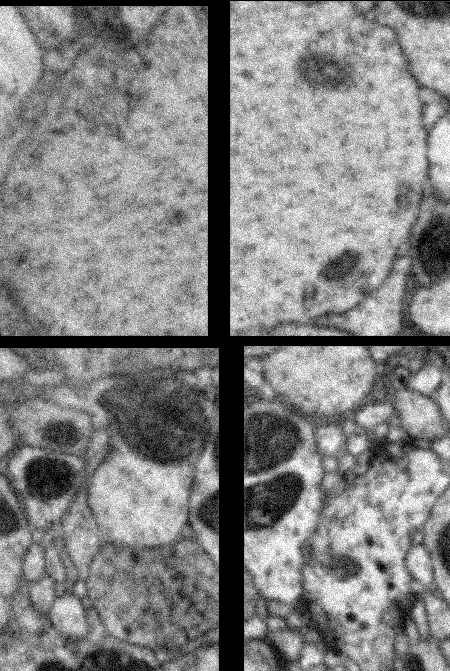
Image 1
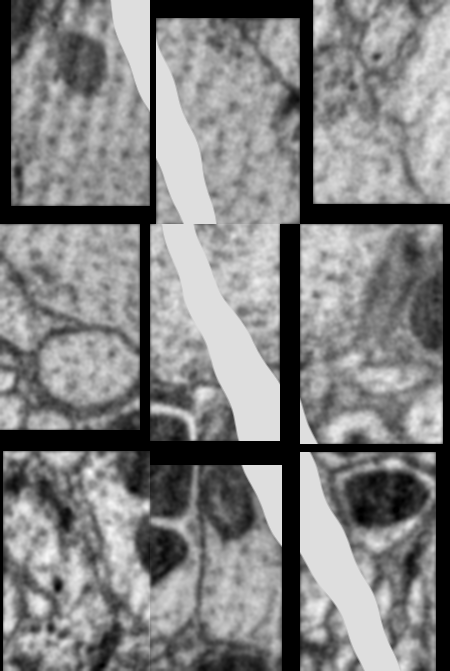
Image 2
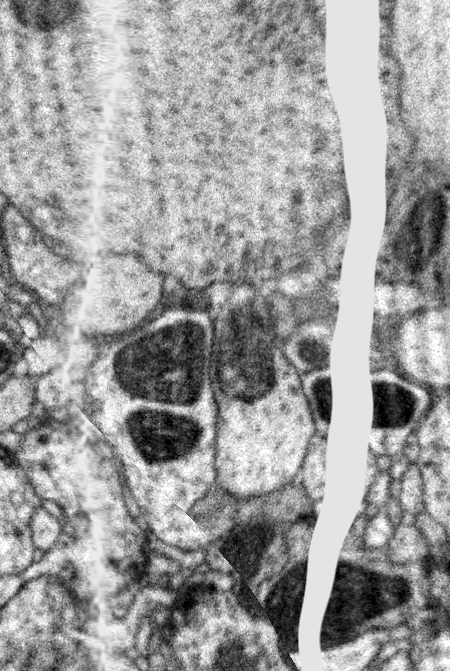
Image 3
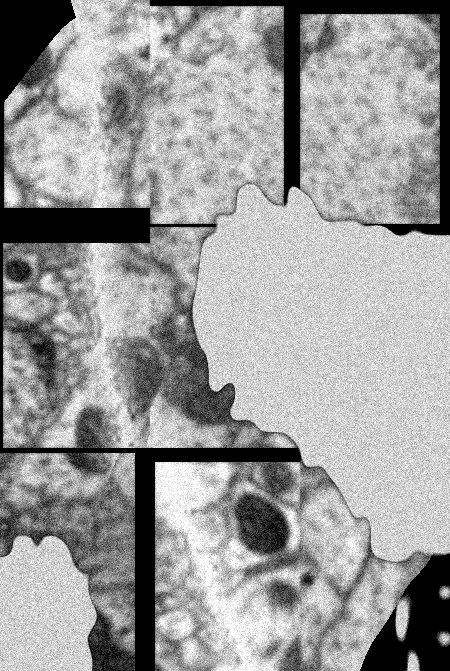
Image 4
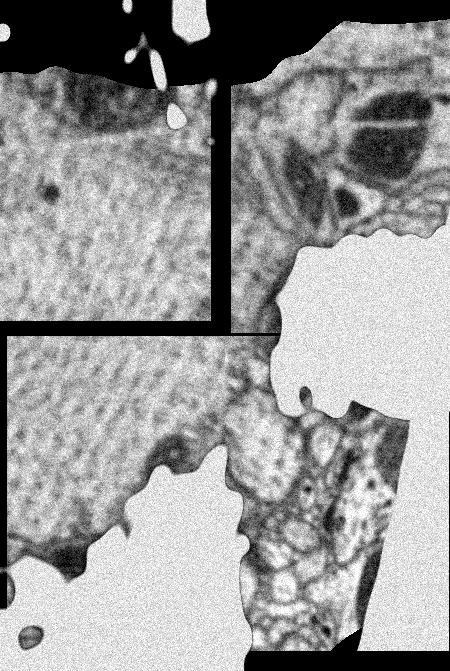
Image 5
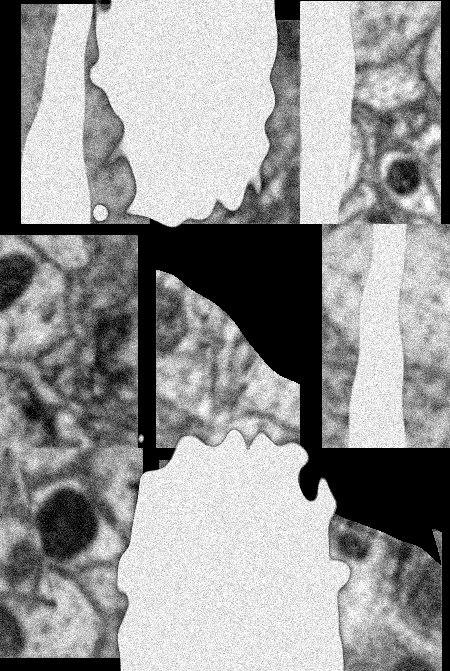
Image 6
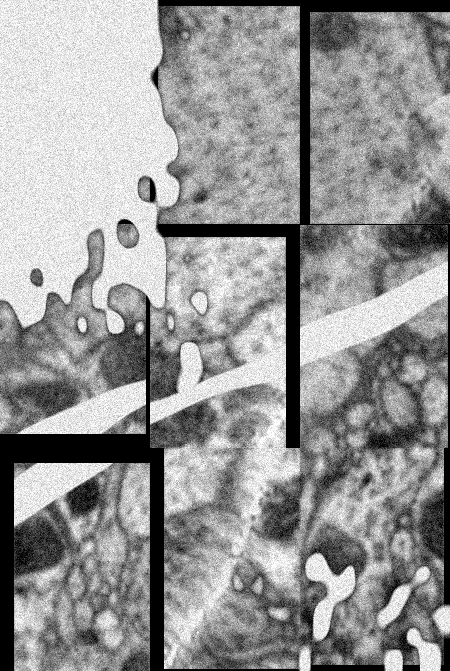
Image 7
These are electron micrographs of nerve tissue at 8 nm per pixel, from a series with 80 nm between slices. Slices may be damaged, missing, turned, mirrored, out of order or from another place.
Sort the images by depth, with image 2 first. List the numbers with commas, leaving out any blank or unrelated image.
2, 3, 6, 4, 1, 7, 5

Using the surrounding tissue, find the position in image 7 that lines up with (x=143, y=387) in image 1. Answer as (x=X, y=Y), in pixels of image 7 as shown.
(x=137, y=346)

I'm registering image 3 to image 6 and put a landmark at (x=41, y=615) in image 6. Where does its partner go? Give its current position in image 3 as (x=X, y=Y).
(x=290, y=388)

